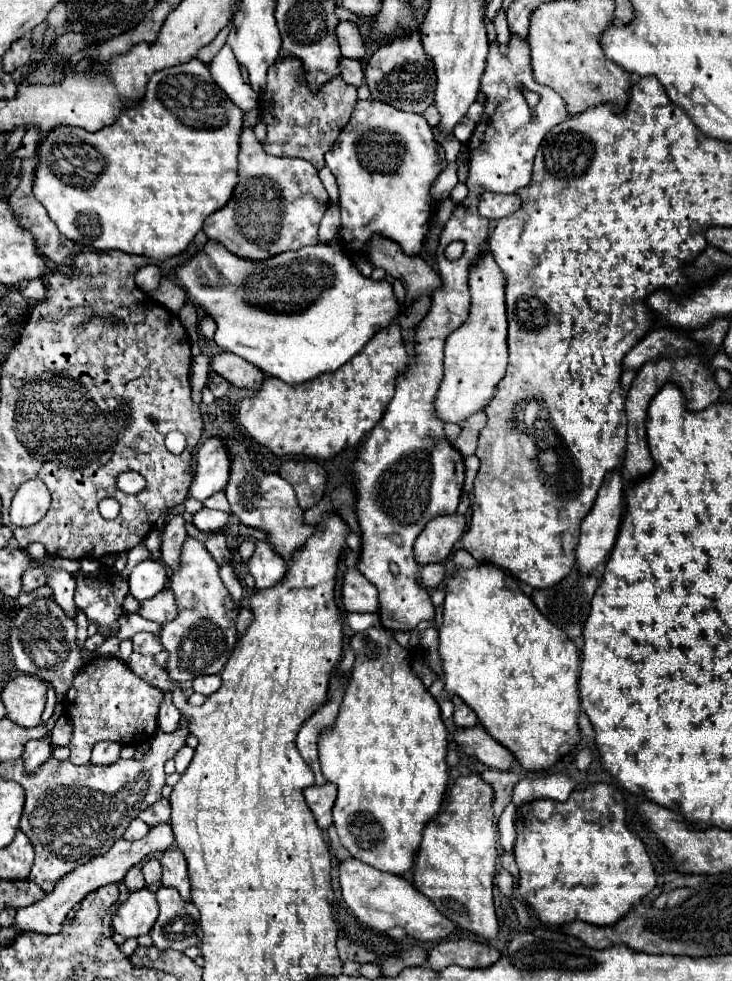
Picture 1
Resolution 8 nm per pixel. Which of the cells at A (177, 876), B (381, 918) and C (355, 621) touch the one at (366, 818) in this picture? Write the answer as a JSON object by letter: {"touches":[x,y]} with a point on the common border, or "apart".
{"A":"apart","B":{"touches":[375,867]},"C":{"touches":[368,628]}}

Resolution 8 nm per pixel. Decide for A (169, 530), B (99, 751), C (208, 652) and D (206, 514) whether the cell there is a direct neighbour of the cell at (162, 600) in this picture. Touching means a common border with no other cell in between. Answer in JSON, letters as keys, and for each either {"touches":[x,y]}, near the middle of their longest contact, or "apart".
{"A":"apart","B":"apart","C":{"touches":[175,604]},"D":"apart"}

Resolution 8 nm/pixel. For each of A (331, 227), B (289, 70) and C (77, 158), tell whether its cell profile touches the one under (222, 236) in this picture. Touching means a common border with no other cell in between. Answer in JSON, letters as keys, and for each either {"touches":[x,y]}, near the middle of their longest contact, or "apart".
{"A":{"touches":[320,222]},"B":{"touches":[288,157]},"C":{"touches":[236,182]}}

